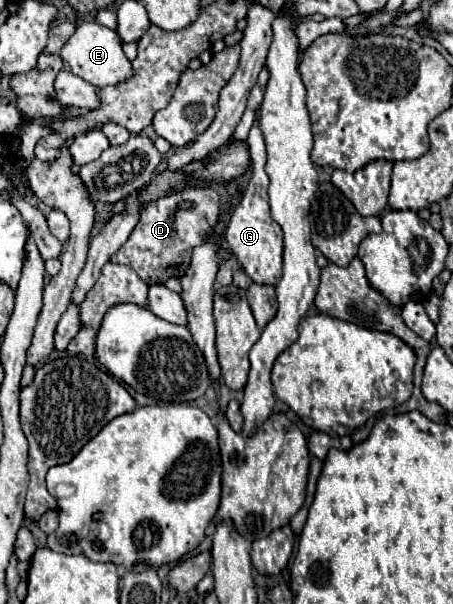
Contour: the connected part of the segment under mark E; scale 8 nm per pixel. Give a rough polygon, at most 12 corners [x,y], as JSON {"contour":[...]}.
{"contour":[[83,21],[61,49],[73,75],[117,85],[133,75],[119,37]]}

